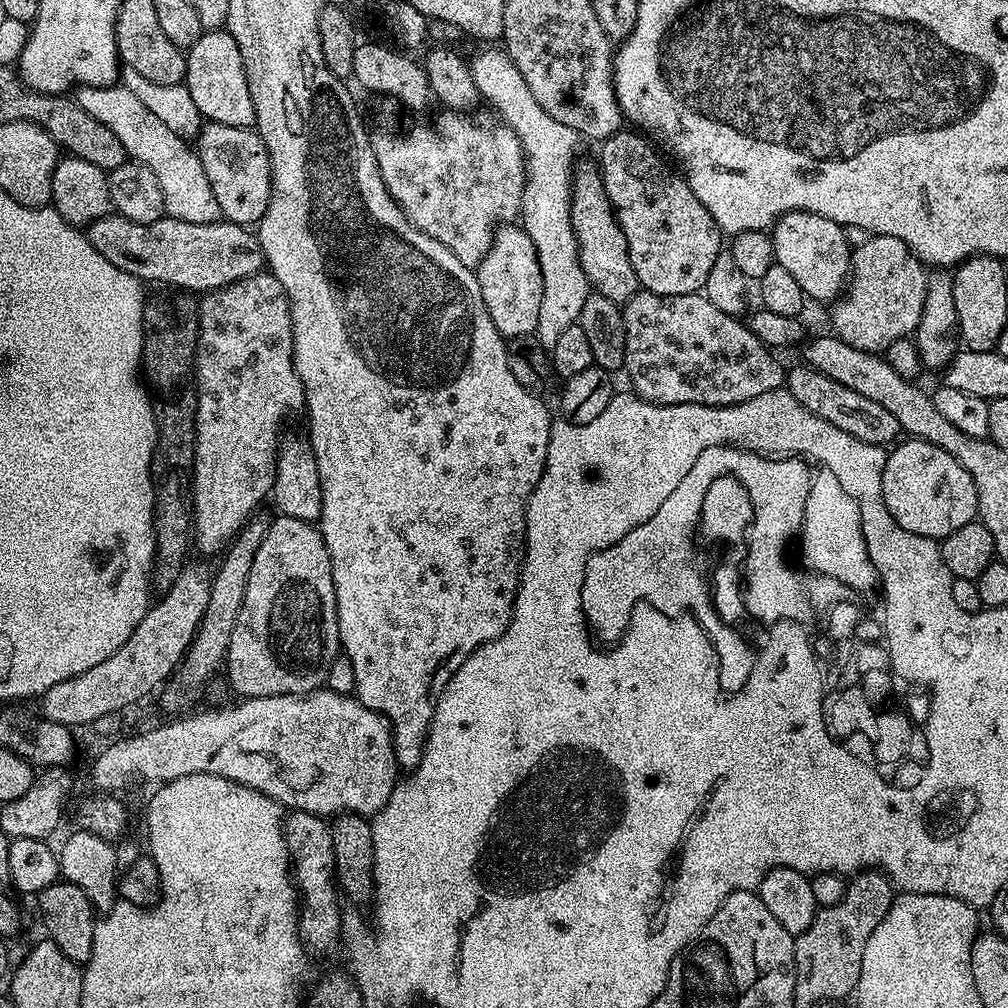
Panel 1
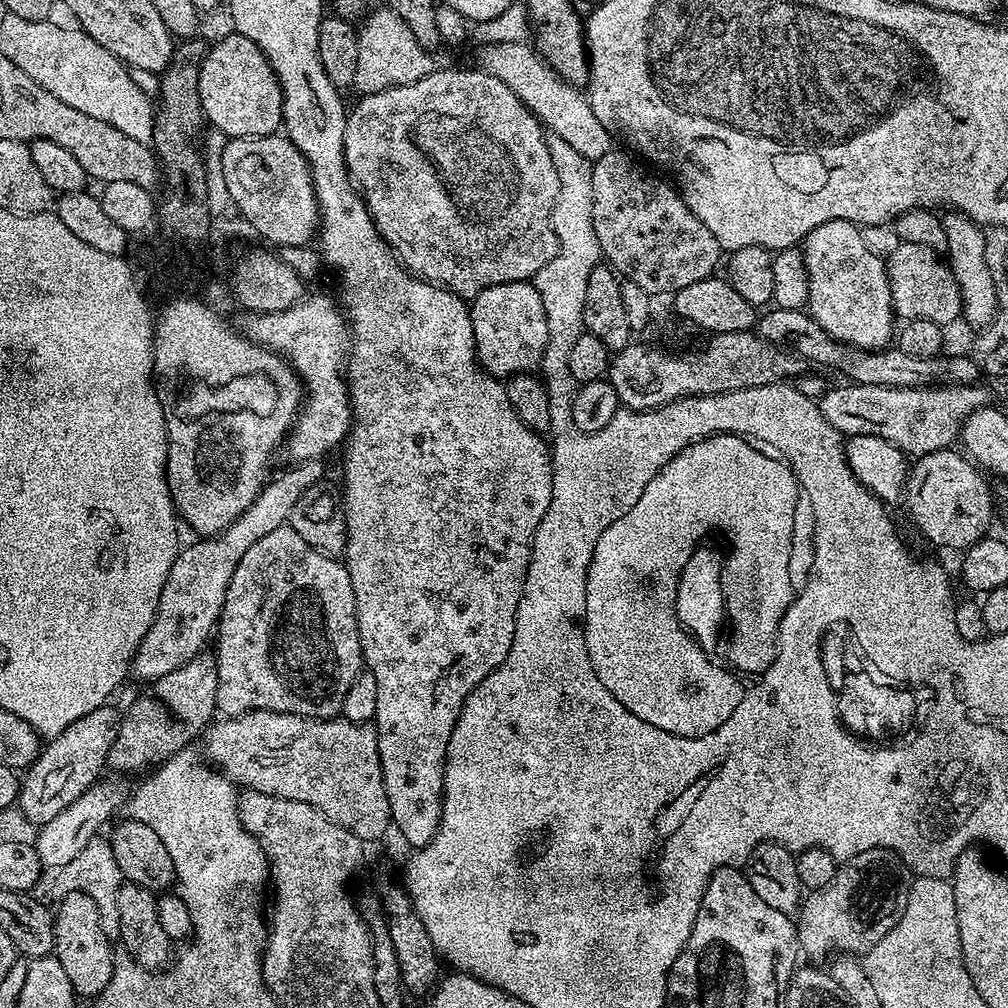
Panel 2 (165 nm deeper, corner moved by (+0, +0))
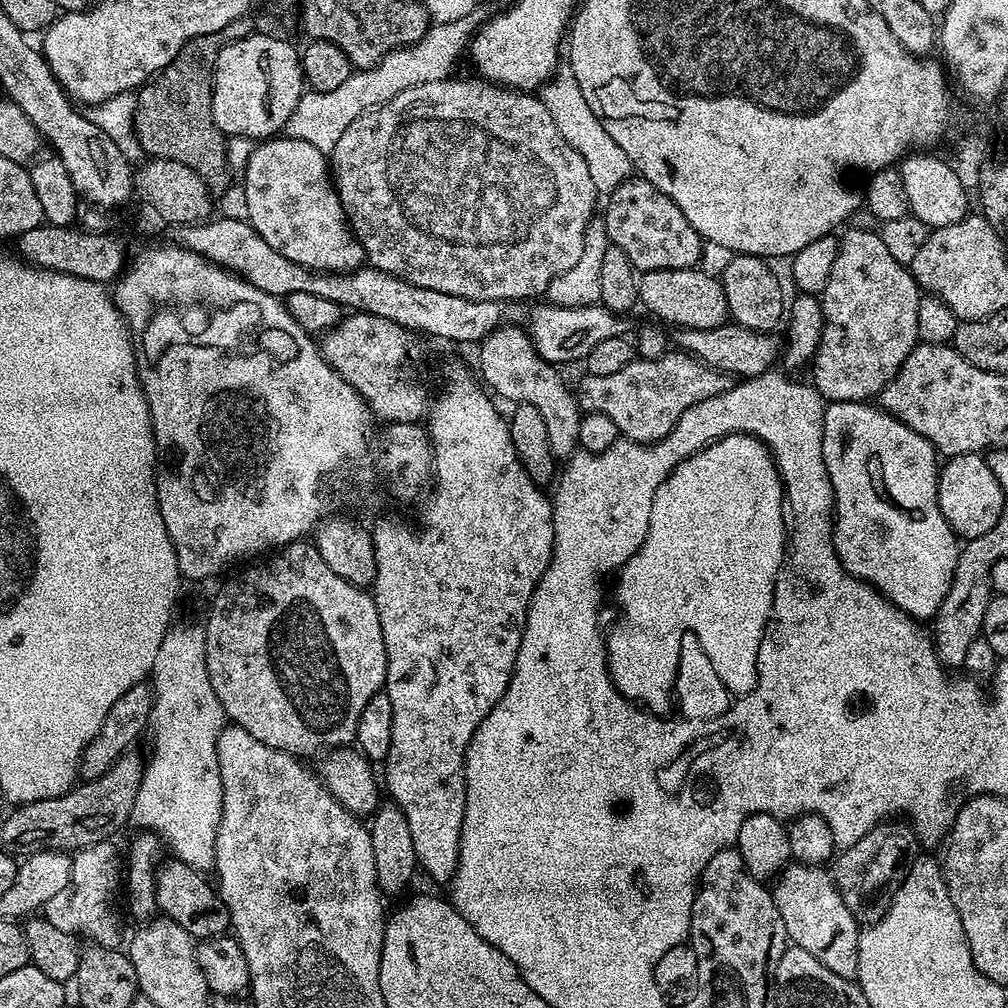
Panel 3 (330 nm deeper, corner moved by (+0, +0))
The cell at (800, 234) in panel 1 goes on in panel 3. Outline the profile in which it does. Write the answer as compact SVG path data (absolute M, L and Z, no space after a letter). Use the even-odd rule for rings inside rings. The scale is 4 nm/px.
M852 228L845 236L841 235L839 241L838 258L834 258L834 270L830 270L830 282L826 282L822 293L824 333L820 339L820 345L816 347L816 355L814 357L816 369L813 370L810 380L816 391L824 397L825 401L854 400L857 402L868 402L873 398L879 397L882 389L896 377L898 370L904 365L906 358L912 353L913 348L918 343L918 306L920 305L922 289L916 283L911 271L905 265L895 261L889 250L886 250L886 245L882 242L879 231L867 232L864 228Z

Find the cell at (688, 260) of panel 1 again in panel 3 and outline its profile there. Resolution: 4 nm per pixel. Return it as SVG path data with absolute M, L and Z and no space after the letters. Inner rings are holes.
M629 178L620 183L607 197L608 209L602 213L604 229L611 244L624 251L637 273L654 270L696 268L703 254L705 241L686 222L686 214L648 180Z

